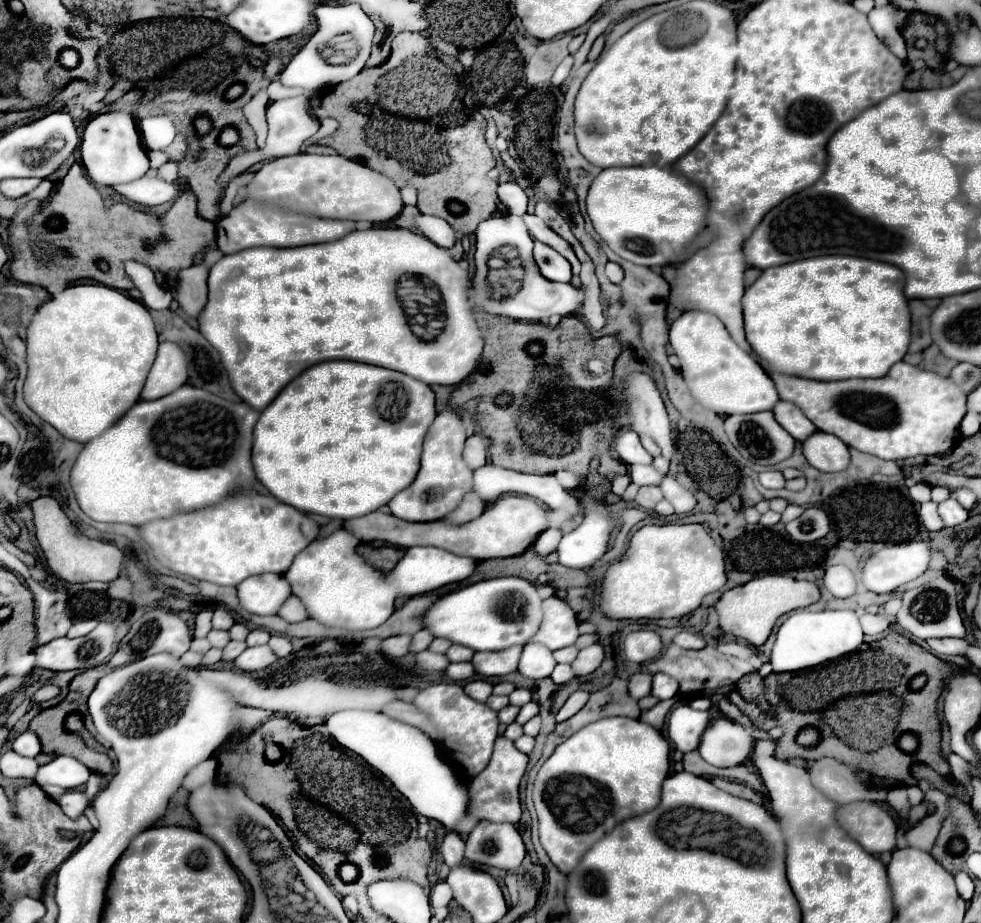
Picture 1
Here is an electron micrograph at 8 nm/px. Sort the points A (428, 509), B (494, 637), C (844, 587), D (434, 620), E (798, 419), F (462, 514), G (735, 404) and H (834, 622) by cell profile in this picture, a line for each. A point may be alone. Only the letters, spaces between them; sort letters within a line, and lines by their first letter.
A
B D
C
E
F
G
H

